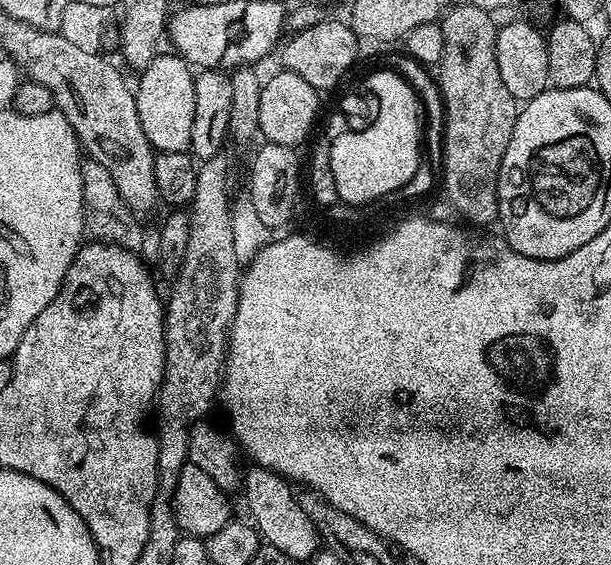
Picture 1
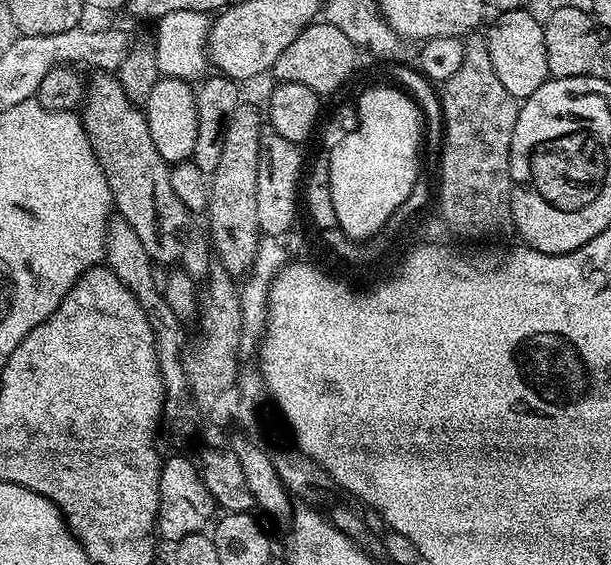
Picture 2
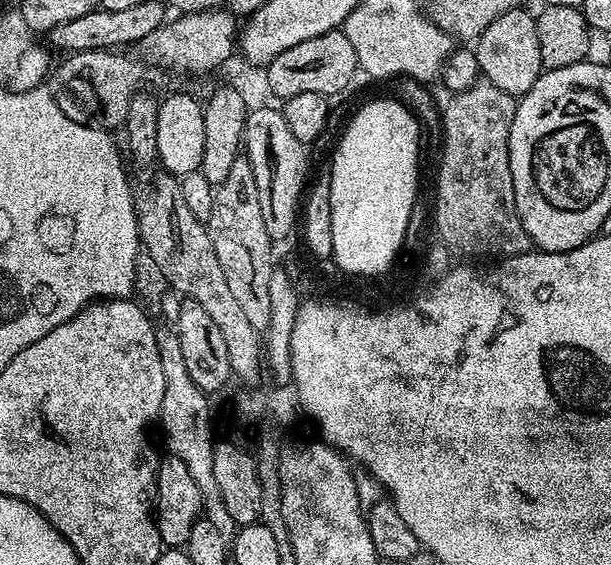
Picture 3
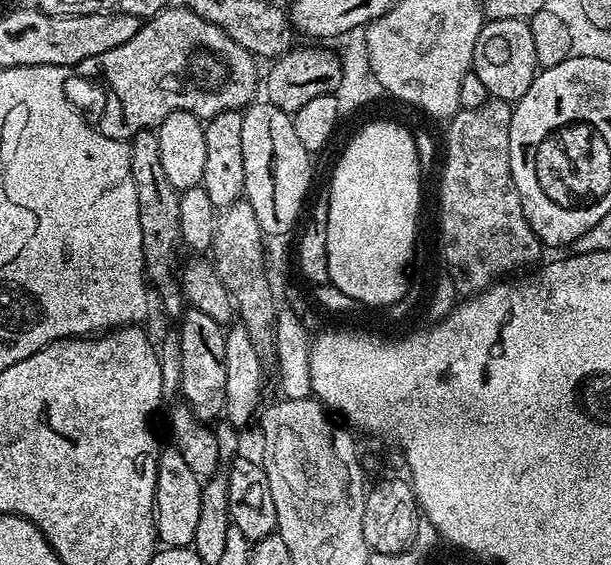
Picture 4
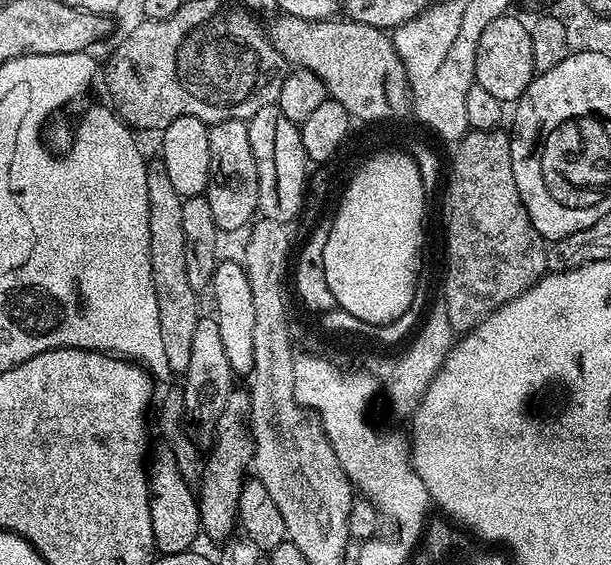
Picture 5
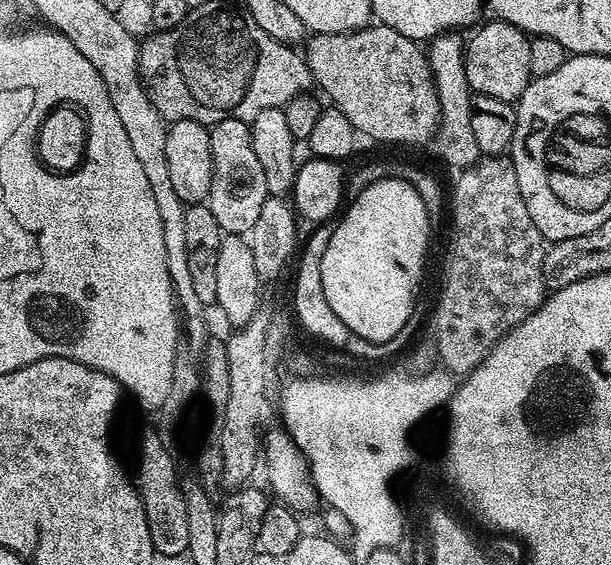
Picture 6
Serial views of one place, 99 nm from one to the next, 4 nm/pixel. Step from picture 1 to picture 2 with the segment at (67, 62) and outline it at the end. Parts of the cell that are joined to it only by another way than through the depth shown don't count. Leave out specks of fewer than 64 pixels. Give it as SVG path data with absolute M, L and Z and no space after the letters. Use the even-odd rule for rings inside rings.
M93 71L91 73L90 79L86 84L86 91L82 101L82 123L86 134L90 138L90 146L94 150L94 154L98 158L98 162L102 166L104 171L104 177L106 182L110 186L112 191L112 203L114 205L115 211L120 215L122 219L126 222L130 222L130 226L134 230L134 234L138 234L138 239L141 240L142 246L146 246L146 254L150 254L150 258L157 265L160 266L179 266L185 268L190 275L200 278L209 271L210 263L208 264L208 252L210 256L210 240L206 235L205 229L202 227L201 221L200 224L197 217L189 210L186 206L182 206L182 201L178 199L178 194L174 194L174 190L170 187L170 174L172 169L167 164L167 162L162 158L162 154L158 154L158 149L154 146L154 138L150 138L150 126L146 122L143 111L134 103L130 102L130 98L126 98L126 90L122 90L119 79L111 71Z

